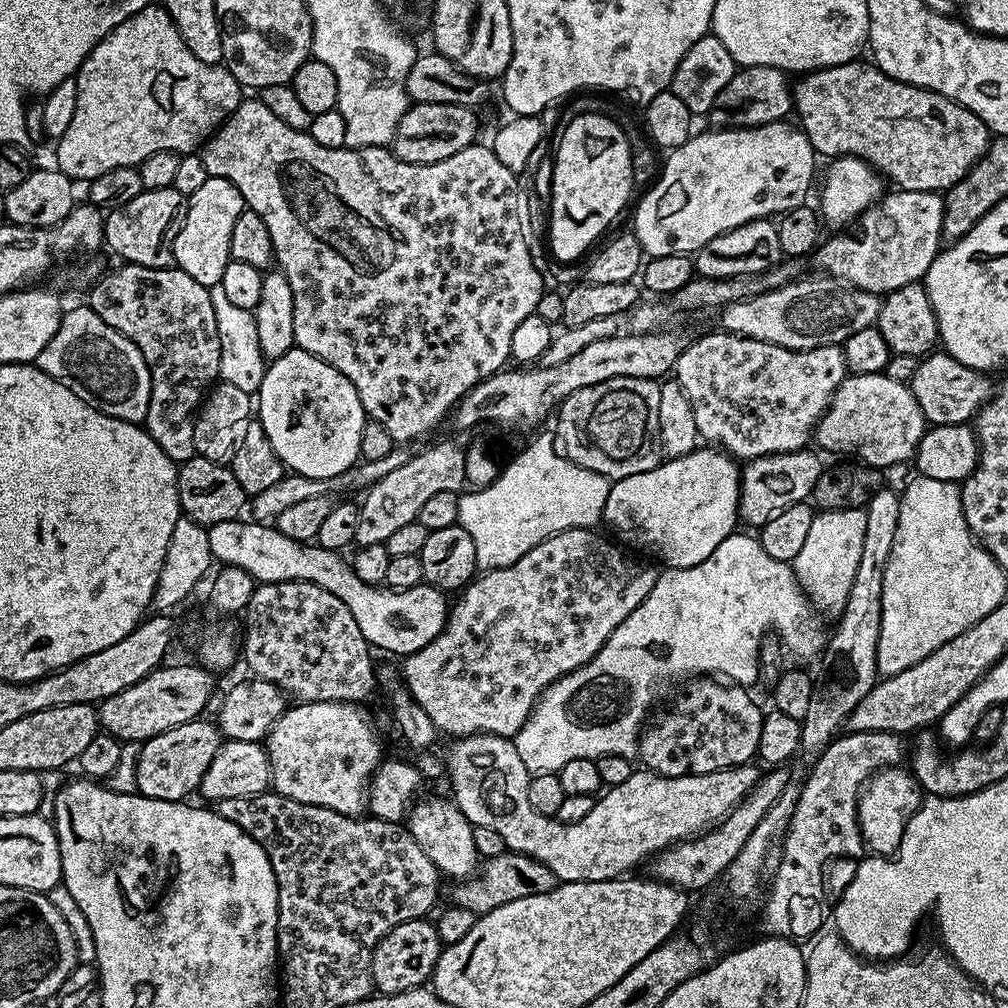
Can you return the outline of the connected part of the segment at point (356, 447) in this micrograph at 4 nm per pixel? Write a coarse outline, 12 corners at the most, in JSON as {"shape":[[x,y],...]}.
{"shape":[[293,347],[265,367],[258,419],[285,469],[334,478],[366,413],[334,366]]}

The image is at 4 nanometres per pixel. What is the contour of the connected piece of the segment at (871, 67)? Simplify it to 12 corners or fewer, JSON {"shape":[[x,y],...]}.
{"shape":[[857,58],[795,81],[812,151],[905,192],[986,154],[978,114]]}

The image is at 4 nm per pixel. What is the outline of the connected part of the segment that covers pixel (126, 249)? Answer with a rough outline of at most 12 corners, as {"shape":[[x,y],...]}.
{"shape":[[146,190],[104,216],[121,261],[171,268],[188,197]]}

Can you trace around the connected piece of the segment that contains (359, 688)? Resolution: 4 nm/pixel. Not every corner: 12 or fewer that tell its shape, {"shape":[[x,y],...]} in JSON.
{"shape":[[257,583],[242,660],[297,701],[359,705],[373,649],[342,598]]}

